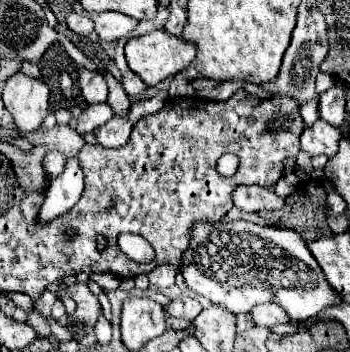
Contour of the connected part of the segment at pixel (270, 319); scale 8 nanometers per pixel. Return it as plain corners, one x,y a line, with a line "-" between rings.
259,304
249,312
255,326
271,328
275,324
287,324
289,316
285,310
281,310
277,304

